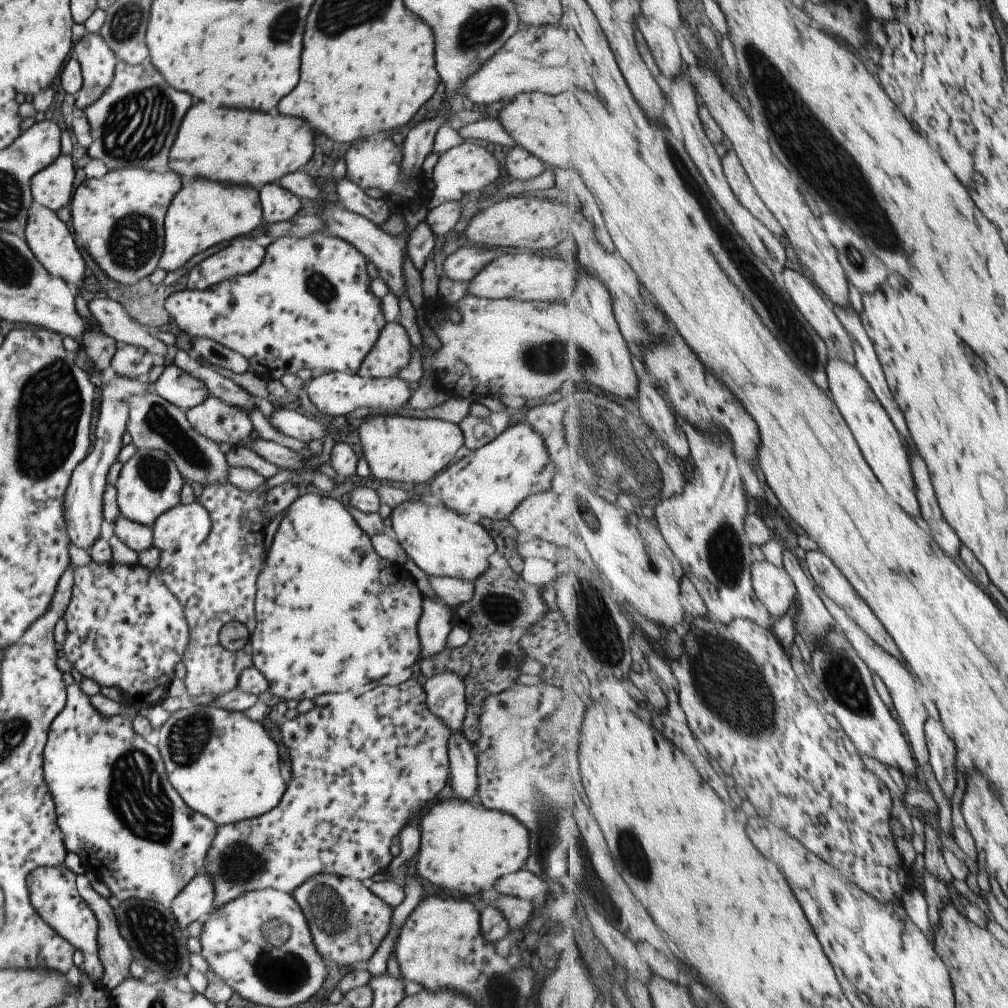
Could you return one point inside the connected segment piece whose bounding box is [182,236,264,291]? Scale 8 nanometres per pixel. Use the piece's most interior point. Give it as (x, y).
(240, 256)

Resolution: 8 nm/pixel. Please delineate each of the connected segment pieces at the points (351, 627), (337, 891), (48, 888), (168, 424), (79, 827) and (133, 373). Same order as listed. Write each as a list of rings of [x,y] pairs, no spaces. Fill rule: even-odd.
[[[303,494],[297,496],[287,508],[281,512],[282,518],[279,521],[277,530],[273,535],[273,540],[266,551],[263,566],[259,570],[256,577],[256,592],[254,595],[254,634],[250,636],[249,644],[252,649],[252,666],[265,676],[265,681],[269,687],[269,692],[277,698],[288,700],[314,700],[319,694],[325,692],[335,692],[337,686],[361,686],[365,682],[373,682],[379,680],[389,672],[397,672],[403,668],[409,668],[416,660],[419,659],[419,640],[417,644],[411,642],[407,644],[407,616],[391,616],[391,600],[401,600],[401,604],[405,604],[405,614],[407,614],[407,604],[411,604],[413,608],[417,606],[419,615],[421,615],[421,600],[423,594],[417,588],[411,590],[389,590],[389,586],[395,586],[397,582],[397,574],[401,574],[401,570],[393,570],[393,564],[380,558],[373,550],[369,538],[365,532],[357,526],[353,518],[337,500],[321,496],[319,494]]]
[[[311,876],[299,884],[290,896],[303,912],[313,946],[321,960],[332,962],[340,970],[343,966],[355,968],[365,964],[386,937],[391,925],[392,910],[389,906],[374,896],[362,882],[347,876]]]
[[[64,864],[61,866],[39,866],[32,869],[25,876],[25,886],[28,892],[28,900],[37,915],[63,940],[69,942],[74,950],[83,954],[84,972],[89,980],[99,982],[103,974],[103,968],[96,954],[96,937],[98,922],[94,918],[91,908],[79,897],[75,889],[75,874],[67,870]]]
[[[153,390],[148,391],[146,394],[131,394],[127,400],[127,421],[125,424],[125,431],[131,437],[131,444],[135,450],[149,449],[159,450],[165,452],[170,460],[175,464],[177,471],[182,479],[187,481],[196,482],[200,484],[201,488],[205,484],[223,484],[227,482],[227,462],[225,462],[224,454],[219,451],[215,442],[208,440],[197,434],[186,418],[186,411],[177,408],[177,406],[161,399]]]
[[[72,683],[67,686],[63,710],[47,730],[42,760],[43,782],[52,798],[63,847],[79,857],[85,871],[93,870],[118,901],[145,899],[169,908],[171,900],[202,871],[216,825],[183,804],[167,781],[157,748],[133,730],[131,720],[102,717],[89,704],[89,696]]]
[[[119,343],[110,359],[109,373],[127,378],[138,378],[147,374],[155,363],[156,359],[143,347]]]

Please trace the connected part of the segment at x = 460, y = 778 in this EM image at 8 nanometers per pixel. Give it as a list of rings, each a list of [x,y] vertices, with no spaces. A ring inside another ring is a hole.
[[[461,731],[453,732],[447,740],[446,754],[447,768],[451,774],[449,776],[451,797],[461,802],[470,801],[478,789],[474,748]]]

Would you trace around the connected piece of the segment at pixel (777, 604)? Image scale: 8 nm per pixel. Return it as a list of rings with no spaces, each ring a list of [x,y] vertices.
[[[767,560],[757,561],[752,567],[752,579],[757,596],[764,601],[772,616],[787,616],[795,598],[798,598],[796,582],[787,569]]]

